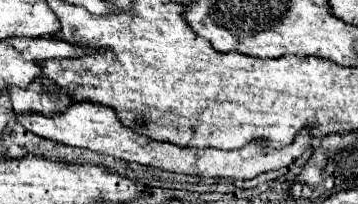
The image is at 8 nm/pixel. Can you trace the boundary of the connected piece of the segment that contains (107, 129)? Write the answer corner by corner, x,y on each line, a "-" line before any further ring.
75,103
69,107
69,111
55,113
53,117
33,113
33,115
17,115
17,119
25,129
29,129
45,139
63,143
63,145
91,149
95,153
111,155
111,157
123,159
127,163
137,163
137,165
155,167
155,169
163,169
163,171
201,175
201,177
223,177
223,179
231,179
231,181
245,181
245,179
253,179
265,171
287,167
295,159
299,159
305,151
311,151
311,147
313,147
313,133
311,133
311,129
305,127
297,133
295,141
291,145
287,145
285,149
273,149
263,139
251,141
237,151
185,149
185,147
179,147
179,145
173,145
167,141
155,141
155,139
135,131
133,127
123,125
121,119
117,117
117,113
113,113
113,109
99,105
99,103

